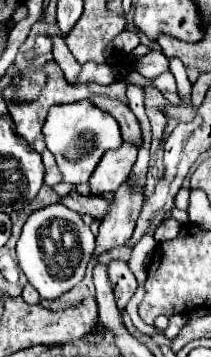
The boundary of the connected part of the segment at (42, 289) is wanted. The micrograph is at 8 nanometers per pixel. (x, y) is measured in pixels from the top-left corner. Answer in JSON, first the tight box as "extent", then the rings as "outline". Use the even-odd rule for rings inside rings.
{"extent":[17,205,95,299],"outline":[[[49,205],[49,207],[43,207],[43,209],[33,211],[33,213],[29,215],[25,227],[23,227],[23,233],[21,233],[19,241],[17,241],[17,261],[19,261],[19,267],[21,267],[23,273],[27,275],[27,281],[37,289],[37,293],[39,293],[43,299],[57,299],[57,297],[61,297],[65,291],[69,291],[71,287],[75,287],[75,285],[85,277],[85,267],[87,267],[89,259],[93,257],[93,251],[95,251],[95,235],[91,233],[89,225],[83,223],[83,219],[81,219],[79,213],[75,213],[75,211],[71,211],[71,209],[63,207],[63,205]],[[57,217],[69,217],[71,225],[79,225],[79,231],[81,231],[81,235],[79,235],[79,245],[81,245],[83,257],[81,257],[81,261],[79,261],[79,273],[77,273],[77,275],[75,275],[73,271],[69,271],[69,267],[65,269],[65,267],[61,267],[61,265],[57,265],[59,269],[55,267],[55,271],[51,271],[51,269],[49,269],[49,261],[45,259],[45,255],[43,255],[43,251],[41,251],[39,229],[41,229],[43,225],[49,225],[49,223],[55,221]]]}

